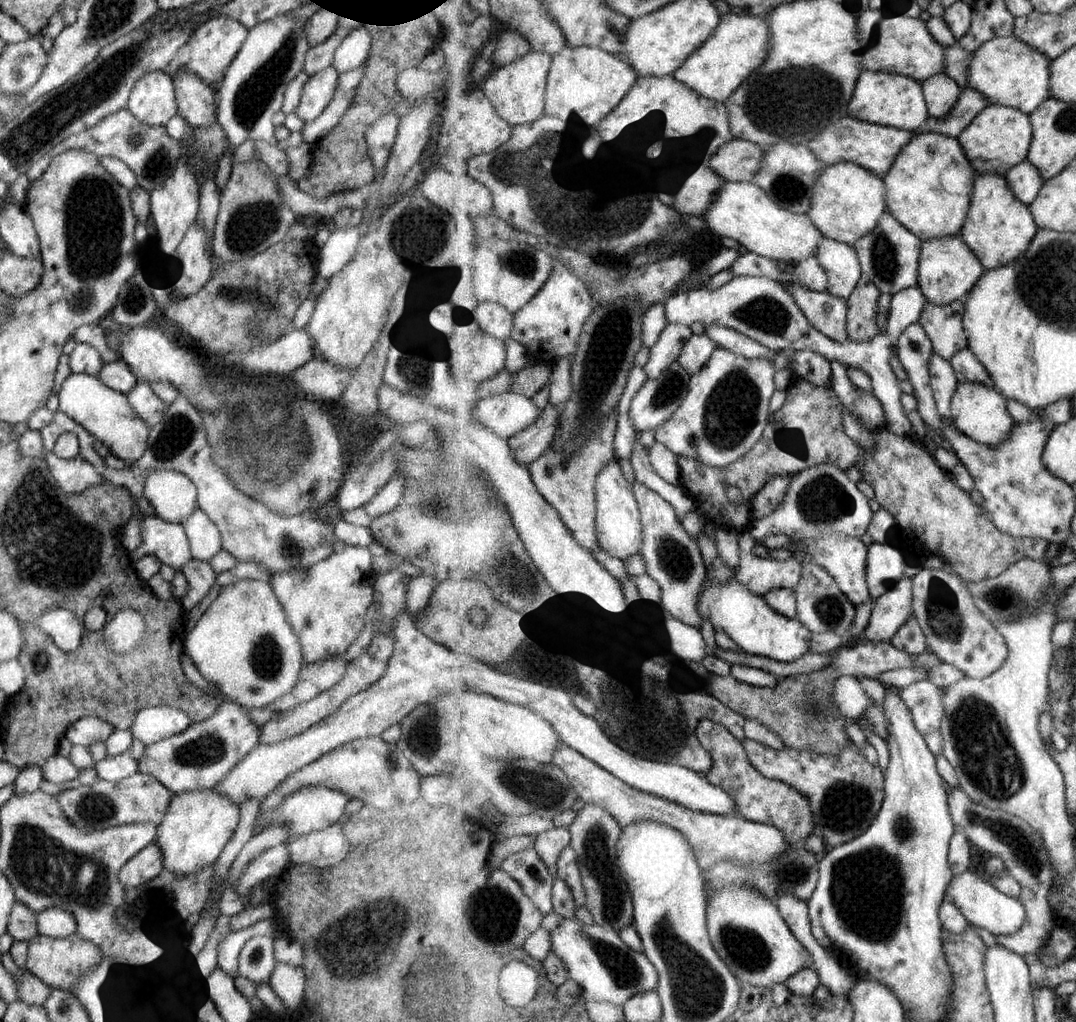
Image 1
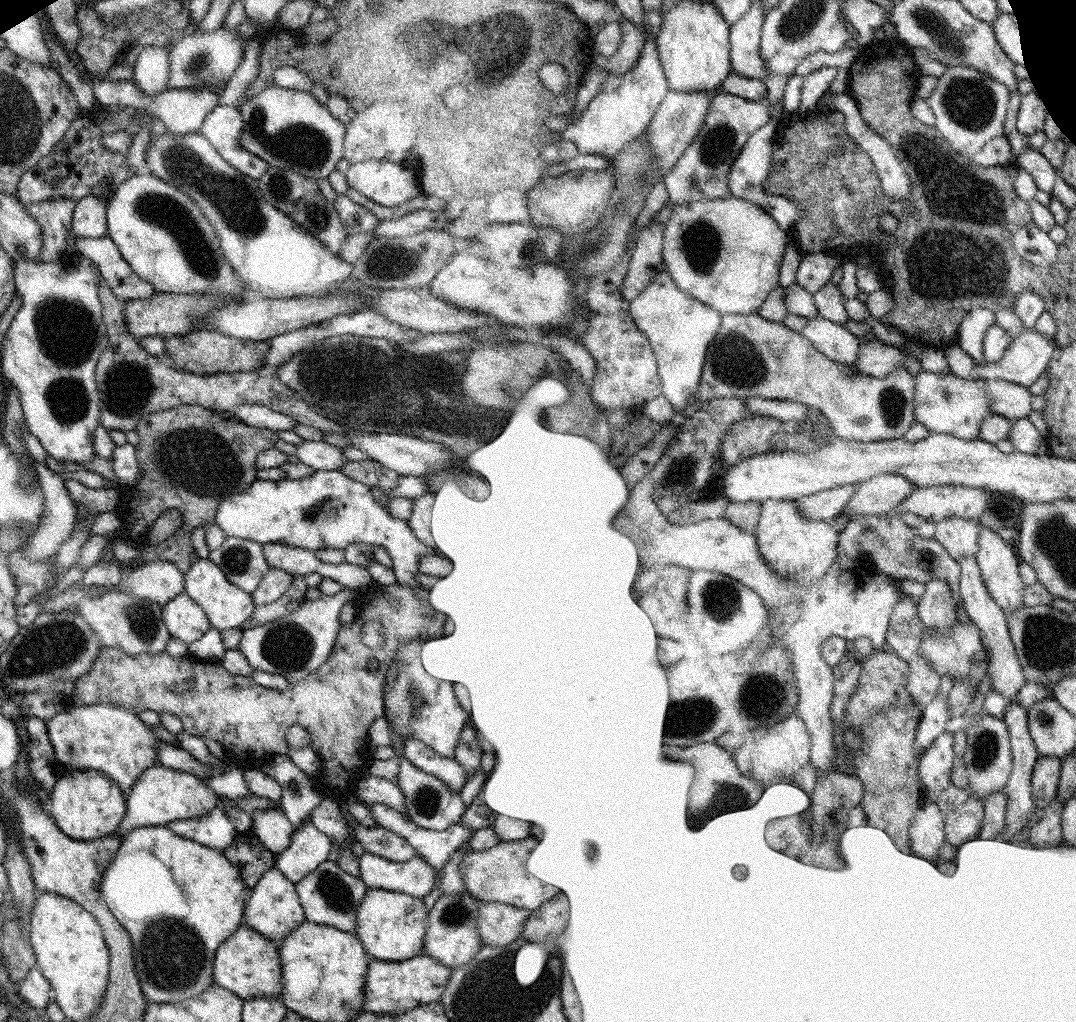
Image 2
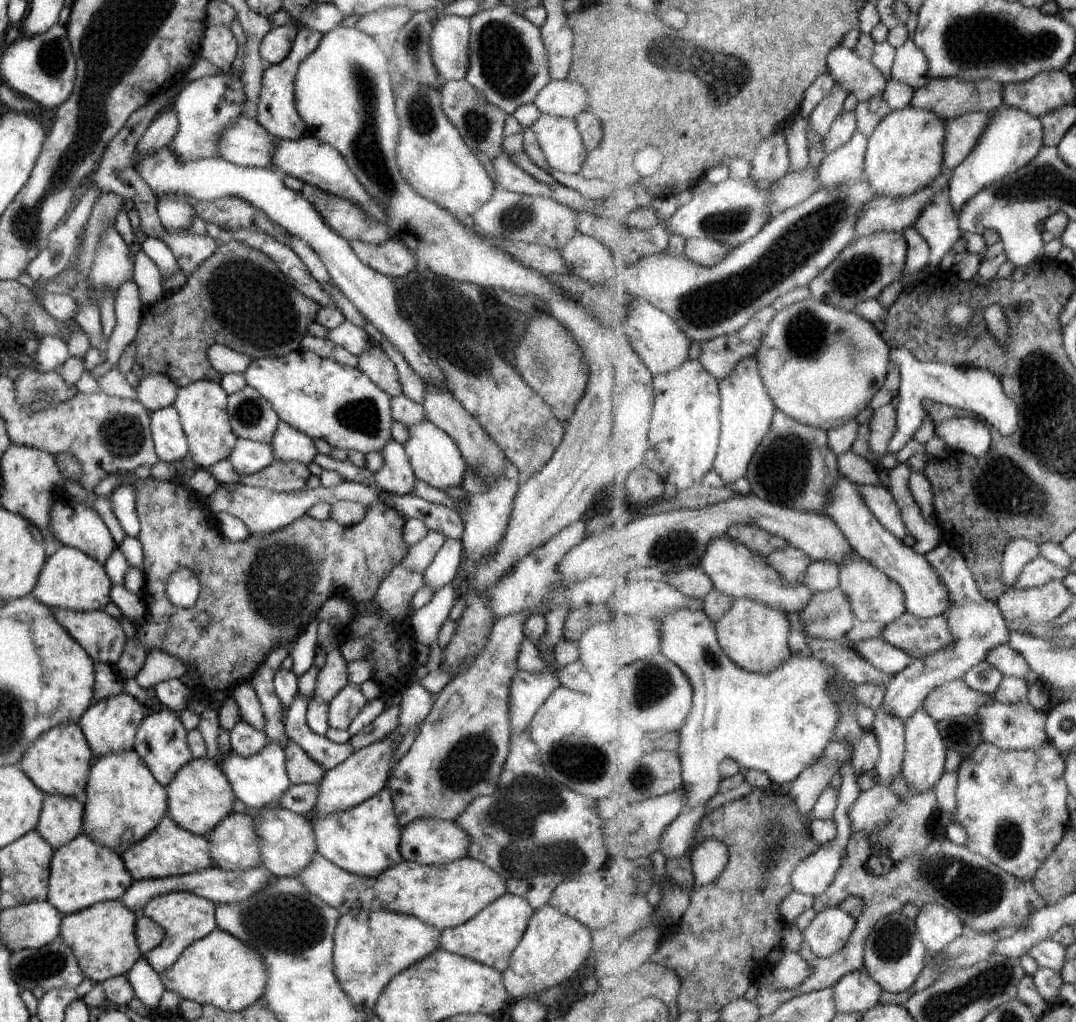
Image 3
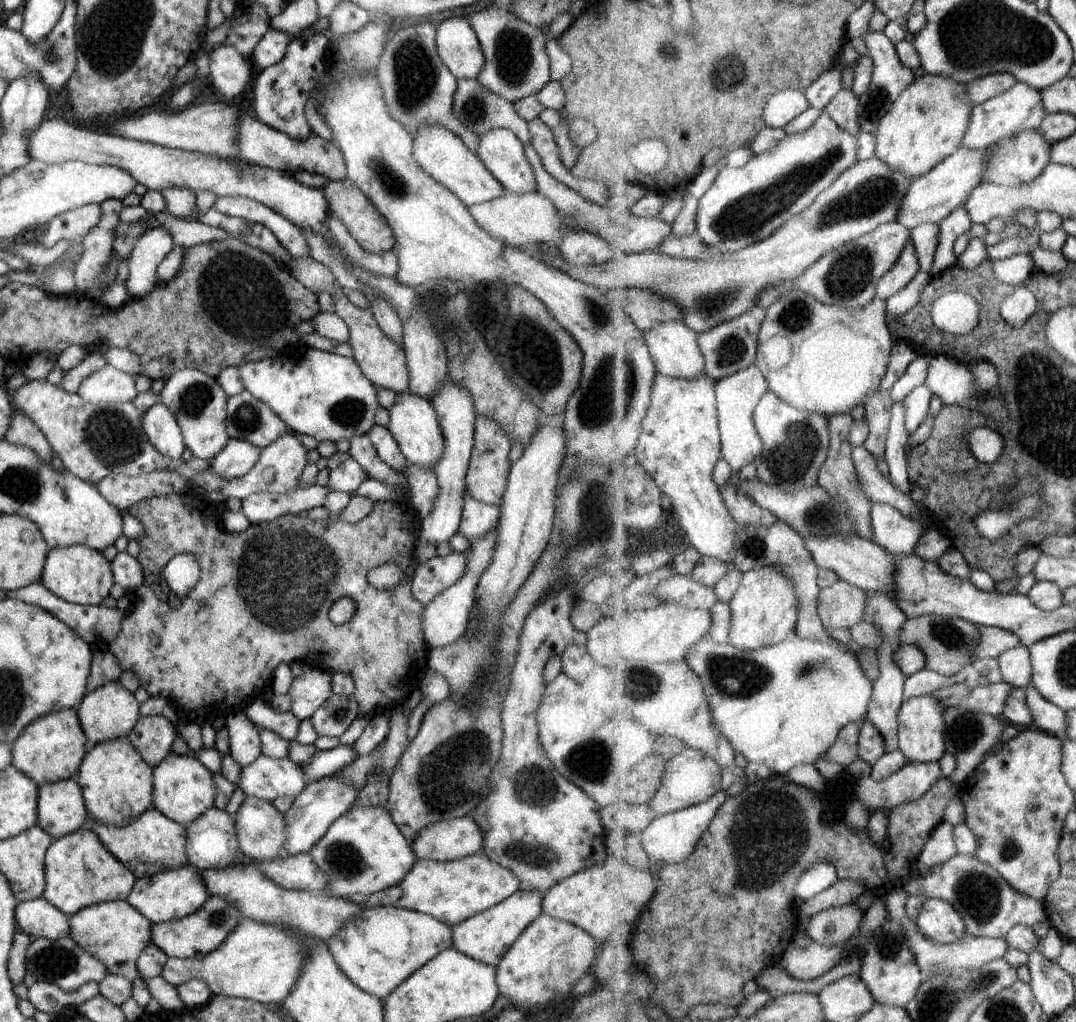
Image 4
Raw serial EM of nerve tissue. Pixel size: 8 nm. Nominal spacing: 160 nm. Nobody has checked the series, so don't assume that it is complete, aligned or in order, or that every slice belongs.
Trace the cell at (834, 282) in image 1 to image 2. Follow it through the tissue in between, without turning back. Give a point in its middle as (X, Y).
(414, 878)

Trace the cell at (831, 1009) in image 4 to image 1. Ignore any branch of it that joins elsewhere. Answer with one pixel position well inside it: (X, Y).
(207, 51)

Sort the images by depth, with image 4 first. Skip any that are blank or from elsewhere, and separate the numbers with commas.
4, 3, 2, 1

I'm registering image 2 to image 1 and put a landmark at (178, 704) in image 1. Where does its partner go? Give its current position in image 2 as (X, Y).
(768, 173)

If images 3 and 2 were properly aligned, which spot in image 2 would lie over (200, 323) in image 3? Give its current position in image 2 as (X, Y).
(151, 503)

